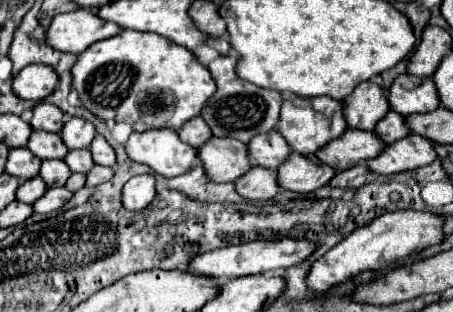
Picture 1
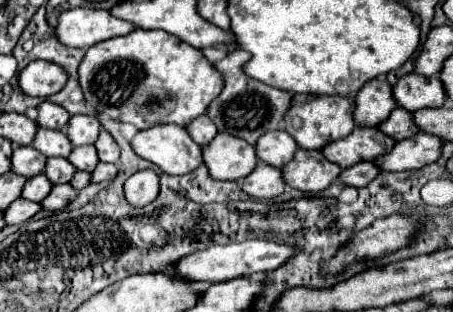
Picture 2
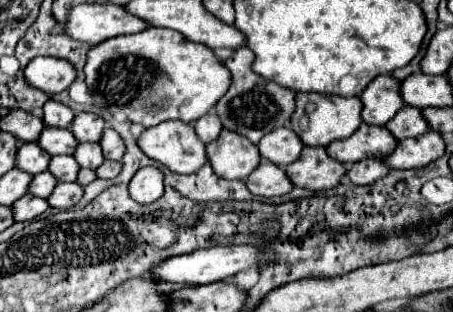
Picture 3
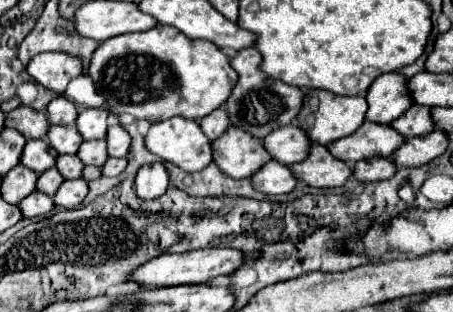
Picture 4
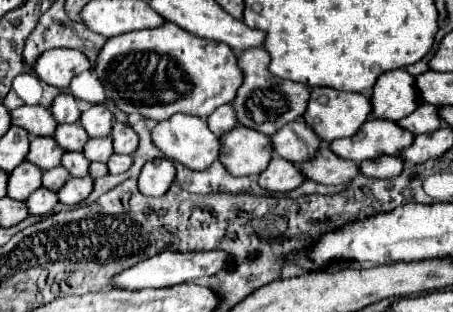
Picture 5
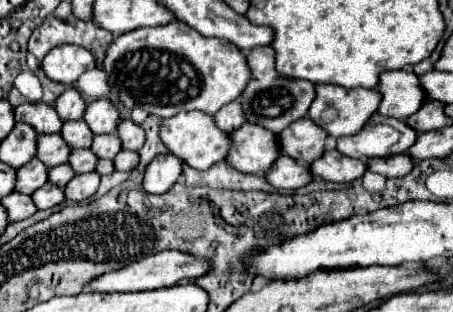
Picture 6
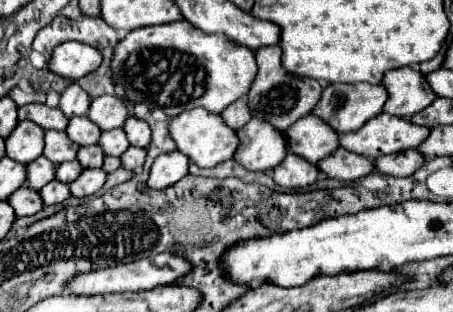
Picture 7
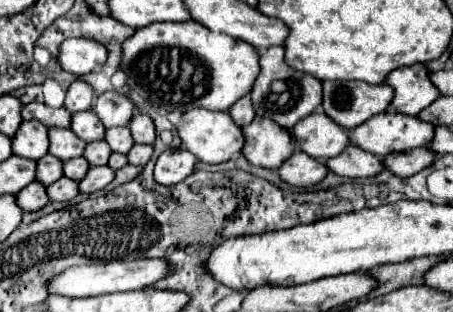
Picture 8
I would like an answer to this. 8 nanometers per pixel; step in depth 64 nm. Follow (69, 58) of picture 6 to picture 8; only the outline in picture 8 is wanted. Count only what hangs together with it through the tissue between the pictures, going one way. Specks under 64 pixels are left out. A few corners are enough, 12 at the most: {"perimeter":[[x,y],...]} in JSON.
{"perimeter":[[68,38],[60,46],[60,66],[84,76],[108,60],[96,40]]}

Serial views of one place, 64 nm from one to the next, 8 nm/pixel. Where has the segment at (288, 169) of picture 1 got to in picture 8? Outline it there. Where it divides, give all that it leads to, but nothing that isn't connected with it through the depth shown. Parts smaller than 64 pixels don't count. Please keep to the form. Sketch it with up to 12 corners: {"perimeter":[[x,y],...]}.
{"perimeter":[[350,144],[326,162],[330,172],[370,178],[384,170],[372,152]]}

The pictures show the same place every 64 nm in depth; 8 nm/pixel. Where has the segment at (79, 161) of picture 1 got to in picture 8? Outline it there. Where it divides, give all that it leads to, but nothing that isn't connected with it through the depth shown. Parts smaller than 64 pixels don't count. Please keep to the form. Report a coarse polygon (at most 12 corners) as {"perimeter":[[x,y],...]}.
{"perimeter":[[128,126],[108,128],[104,140],[114,152],[134,146]]}

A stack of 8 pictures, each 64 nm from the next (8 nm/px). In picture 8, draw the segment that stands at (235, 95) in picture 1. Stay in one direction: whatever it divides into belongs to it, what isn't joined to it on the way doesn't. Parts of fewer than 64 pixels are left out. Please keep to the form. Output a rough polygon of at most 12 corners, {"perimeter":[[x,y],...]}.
{"perimeter":[[284,48],[260,56],[256,114],[284,128],[320,106],[322,82],[284,64]]}

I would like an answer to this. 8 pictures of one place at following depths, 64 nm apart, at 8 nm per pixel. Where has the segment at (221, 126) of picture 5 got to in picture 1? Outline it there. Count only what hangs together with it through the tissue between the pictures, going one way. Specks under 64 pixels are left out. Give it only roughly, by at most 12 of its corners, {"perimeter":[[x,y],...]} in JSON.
{"perimeter":[[202,116],[180,128],[180,138],[194,148],[208,142],[212,132]]}

